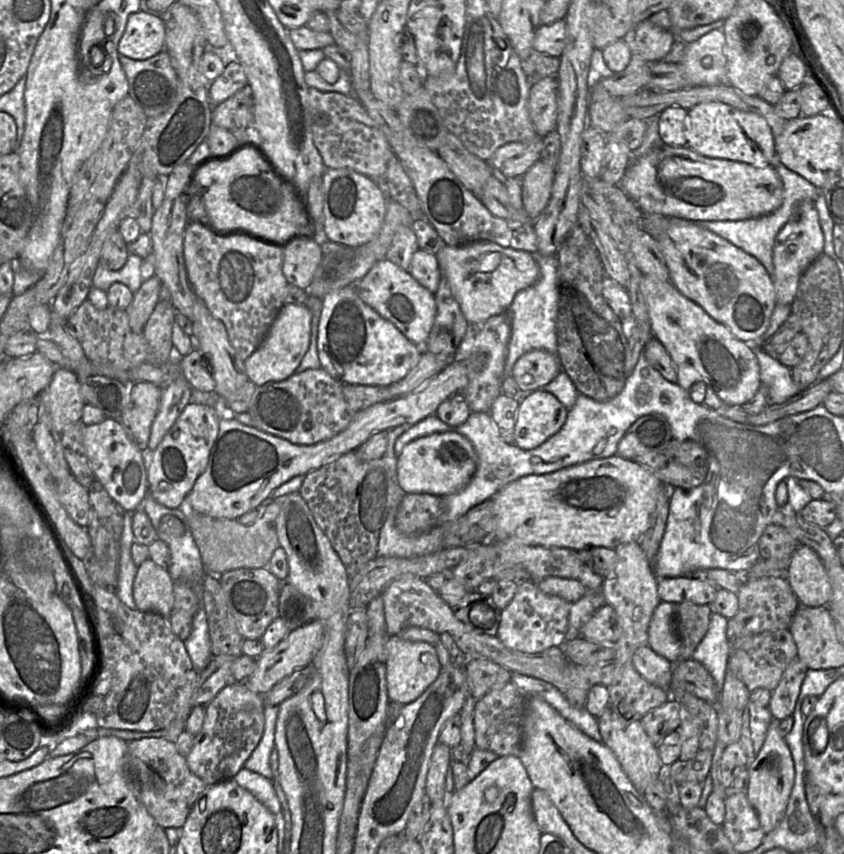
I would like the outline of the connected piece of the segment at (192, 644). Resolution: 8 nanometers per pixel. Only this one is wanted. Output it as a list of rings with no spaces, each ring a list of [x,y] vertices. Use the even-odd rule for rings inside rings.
[[[199,607],[193,616],[192,630],[184,645],[190,656],[193,668],[197,673],[203,671],[214,657],[208,631],[207,615]]]

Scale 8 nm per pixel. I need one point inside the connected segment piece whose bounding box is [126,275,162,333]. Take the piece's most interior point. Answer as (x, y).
(144, 301)

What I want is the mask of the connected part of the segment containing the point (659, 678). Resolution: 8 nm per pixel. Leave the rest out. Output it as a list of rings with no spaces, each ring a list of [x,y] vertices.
[[[642,646],[635,651],[633,665],[648,682],[666,691],[670,690],[673,663],[657,654],[650,646]]]

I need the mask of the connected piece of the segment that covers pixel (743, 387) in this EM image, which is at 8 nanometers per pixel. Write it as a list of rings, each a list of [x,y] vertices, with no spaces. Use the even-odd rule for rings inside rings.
[[[643,275],[642,292],[652,335],[665,347],[677,370],[677,384],[685,391],[698,382],[711,386],[729,406],[742,406],[761,386],[760,368],[752,344],[739,340],[727,326],[714,320],[701,306],[684,296],[671,281]]]

